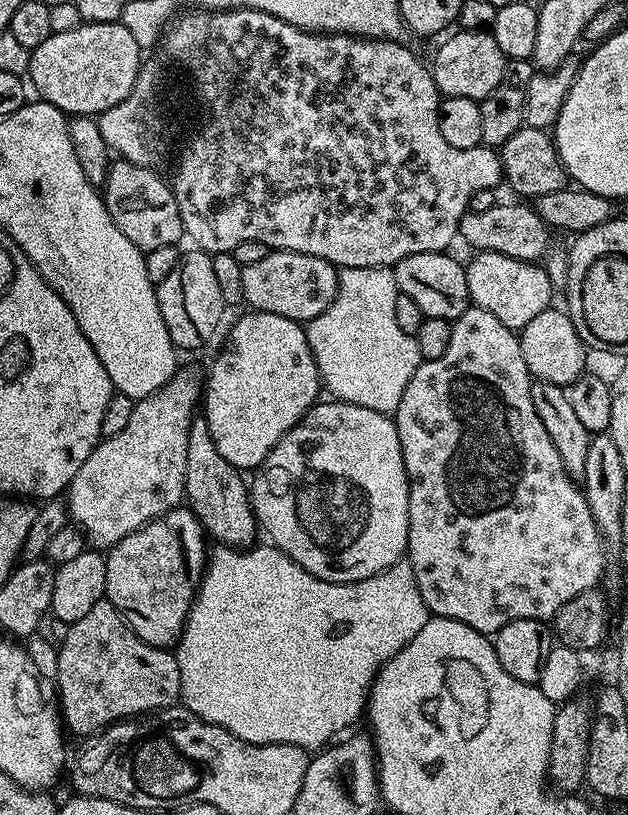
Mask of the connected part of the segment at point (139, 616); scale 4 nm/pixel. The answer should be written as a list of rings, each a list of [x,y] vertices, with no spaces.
[[[177,506],[107,549],[105,597],[120,611],[124,621],[132,627],[134,635],[142,638],[142,642],[155,648],[171,649],[179,640],[206,567],[204,540],[206,533],[195,514],[187,507]]]

